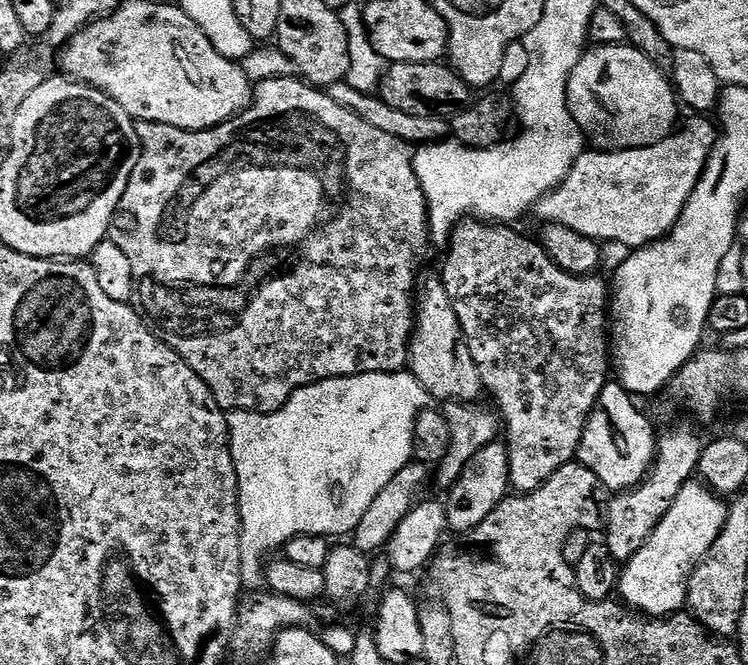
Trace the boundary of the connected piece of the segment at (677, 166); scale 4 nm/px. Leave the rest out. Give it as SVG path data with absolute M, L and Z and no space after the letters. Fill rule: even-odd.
M703 115L691 117L679 130L673 131L662 142L645 148L617 148L608 152L592 152L585 150L570 170L570 174L553 192L548 192L534 205L534 212L541 216L541 221L563 224L564 227L582 234L586 238L604 244L621 244L631 250L643 248L645 244L660 239L678 222L690 194L694 194L694 186L704 173L706 162L712 157L712 147L717 137L712 136L714 124ZM700 140L701 148L696 153L688 152L688 144L696 144Z

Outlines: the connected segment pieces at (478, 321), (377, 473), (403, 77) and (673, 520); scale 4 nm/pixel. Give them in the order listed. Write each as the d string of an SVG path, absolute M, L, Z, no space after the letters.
M468 218L457 224L452 238L446 245L448 257L444 260L444 289L450 294L450 302L454 306L454 314L458 314L458 322L462 326L462 334L470 346L470 358L474 358L474 366L478 366L480 380L485 389L496 401L495 407L502 417L506 429L508 446L508 465L510 466L510 488L513 493L523 494L538 490L562 466L573 463L577 459L582 434L586 430L586 422L596 408L602 390L610 383L610 288L607 283L599 280L599 275L575 276L562 270L548 257L544 245L535 239L527 240L515 232L515 227L505 226L500 222L485 222L479 218Z
M411 371L402 372L364 372L360 376L343 376L333 380L319 380L305 388L300 388L292 394L276 412L229 412L228 437L232 443L232 457L238 474L238 490L240 491L240 545L242 546L242 585L248 590L260 590L266 584L266 561L268 552L283 549L290 538L302 534L315 536L344 536L355 533L358 522L362 522L362 514L370 510L370 502L378 498L378 494L407 464L413 463L413 448L415 446L415 422L419 414L430 404L428 391L424 389Z
M444 62L389 63L380 79L379 94L384 99L385 109L393 108L402 111L403 114L416 115L418 118L451 118L474 103L474 89L456 73L455 68Z
M689 482L678 490L674 506L666 510L666 518L658 522L654 534L646 538L646 546L623 565L618 596L629 609L649 618L673 616L688 603L688 580L692 571L714 546L726 522L729 505L703 482Z

